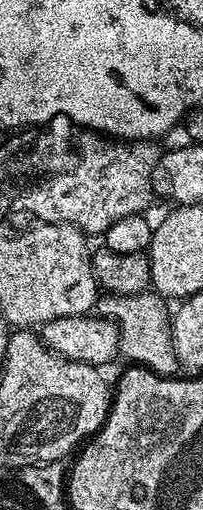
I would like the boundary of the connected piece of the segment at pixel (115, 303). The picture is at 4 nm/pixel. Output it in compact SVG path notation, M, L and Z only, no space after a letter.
M152 290L126 296L101 294L97 297L95 312L96 315L106 316L116 322L118 330L121 331L122 357L126 356L134 365L150 368L163 376L171 376L178 371L179 365L177 355L173 352L171 308L165 304L168 304L166 297L158 296Z

